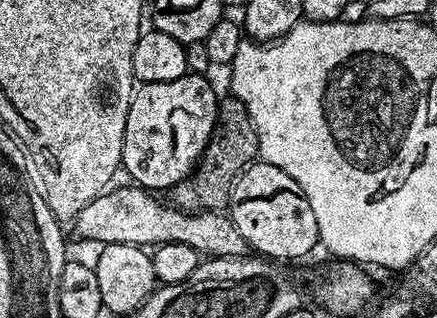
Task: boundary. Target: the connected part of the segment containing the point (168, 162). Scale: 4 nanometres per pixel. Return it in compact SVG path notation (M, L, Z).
M187 72L179 80L141 84L133 91L123 136L121 165L136 185L150 191L168 191L193 173L209 143L217 119L219 94L201 74Z

